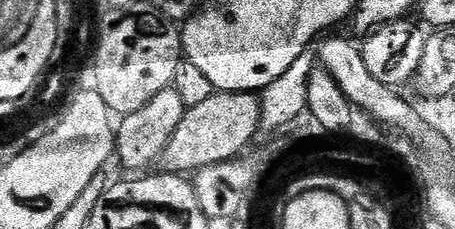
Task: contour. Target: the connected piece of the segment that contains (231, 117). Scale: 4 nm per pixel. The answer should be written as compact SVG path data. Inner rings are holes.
M215 91L206 101L185 111L182 122L159 158L159 169L167 175L185 175L208 165L233 160L241 155L246 144L255 141L260 122L260 99L255 93Z

